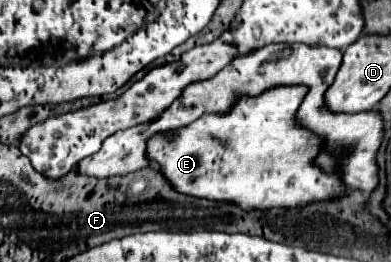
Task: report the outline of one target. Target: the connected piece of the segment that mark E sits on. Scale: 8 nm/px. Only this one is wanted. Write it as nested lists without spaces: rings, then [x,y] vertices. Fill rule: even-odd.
[[[279,86],[255,98],[239,98],[229,114],[203,114],[193,124],[149,140],[149,158],[159,162],[159,170],[167,176],[175,190],[209,200],[231,200],[241,208],[301,208],[313,200],[329,200],[341,196],[345,184],[339,174],[327,174],[315,166],[313,158],[321,150],[321,140],[295,122],[295,112],[307,94],[305,86]]]

